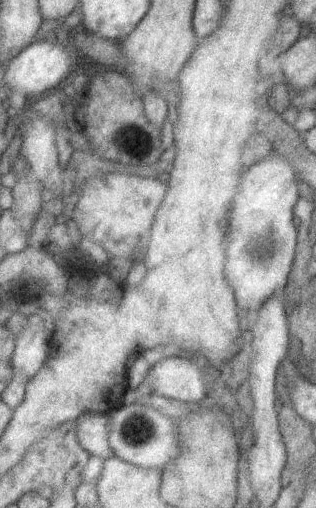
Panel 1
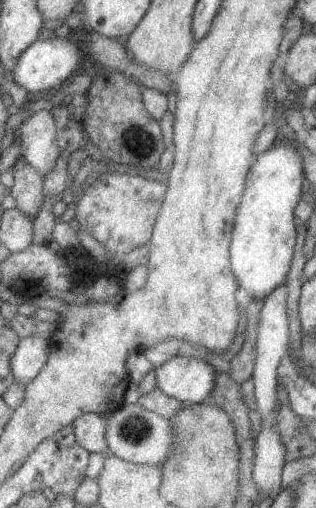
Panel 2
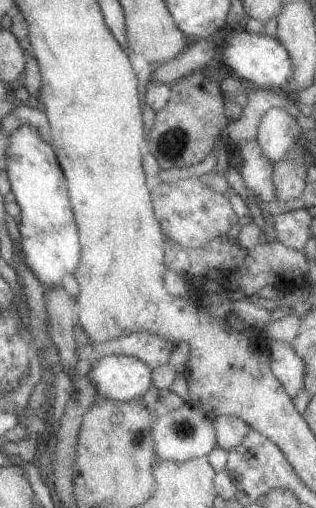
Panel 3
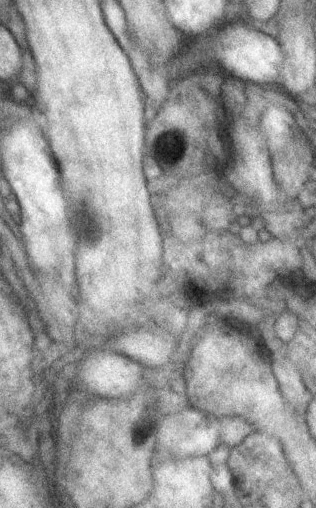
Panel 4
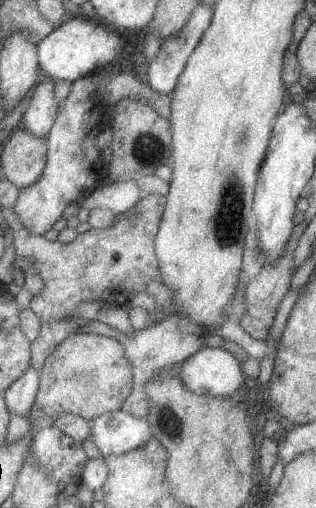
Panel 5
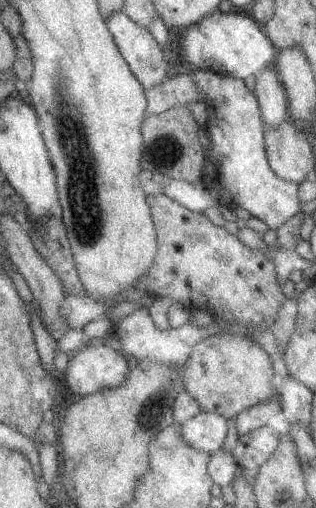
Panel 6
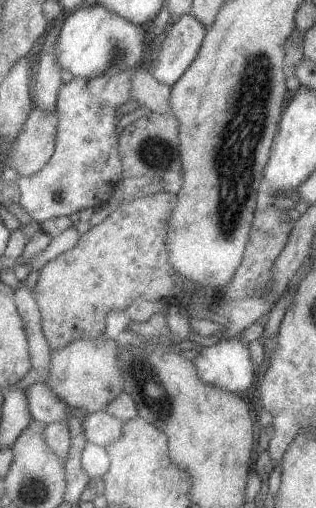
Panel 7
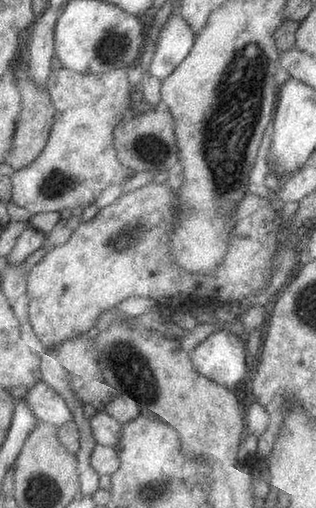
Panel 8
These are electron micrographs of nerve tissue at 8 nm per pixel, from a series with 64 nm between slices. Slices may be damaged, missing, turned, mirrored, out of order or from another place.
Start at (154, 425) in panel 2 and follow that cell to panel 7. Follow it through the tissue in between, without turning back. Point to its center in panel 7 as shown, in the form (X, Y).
(102, 428)

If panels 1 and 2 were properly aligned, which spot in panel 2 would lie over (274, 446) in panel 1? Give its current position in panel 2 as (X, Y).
(274, 446)

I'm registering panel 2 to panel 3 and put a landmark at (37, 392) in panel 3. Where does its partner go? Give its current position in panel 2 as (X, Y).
(278, 392)

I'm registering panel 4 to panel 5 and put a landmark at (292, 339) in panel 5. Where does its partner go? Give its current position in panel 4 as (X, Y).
(23, 339)

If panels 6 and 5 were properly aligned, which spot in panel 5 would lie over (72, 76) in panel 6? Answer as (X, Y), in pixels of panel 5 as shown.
(243, 76)

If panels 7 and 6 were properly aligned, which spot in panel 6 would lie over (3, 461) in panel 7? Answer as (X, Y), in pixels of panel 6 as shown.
(312, 461)

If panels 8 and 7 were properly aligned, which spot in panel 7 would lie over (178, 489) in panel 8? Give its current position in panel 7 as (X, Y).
(169, 485)

